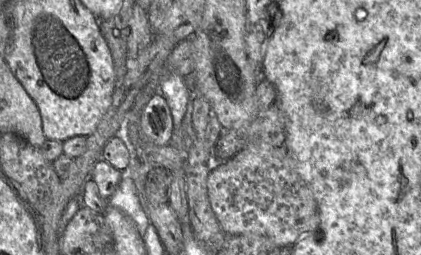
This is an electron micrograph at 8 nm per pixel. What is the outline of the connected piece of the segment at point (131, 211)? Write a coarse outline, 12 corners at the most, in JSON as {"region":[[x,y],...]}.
{"region":[[124,172],[107,201],[127,215],[144,237],[150,222],[135,184]]}

